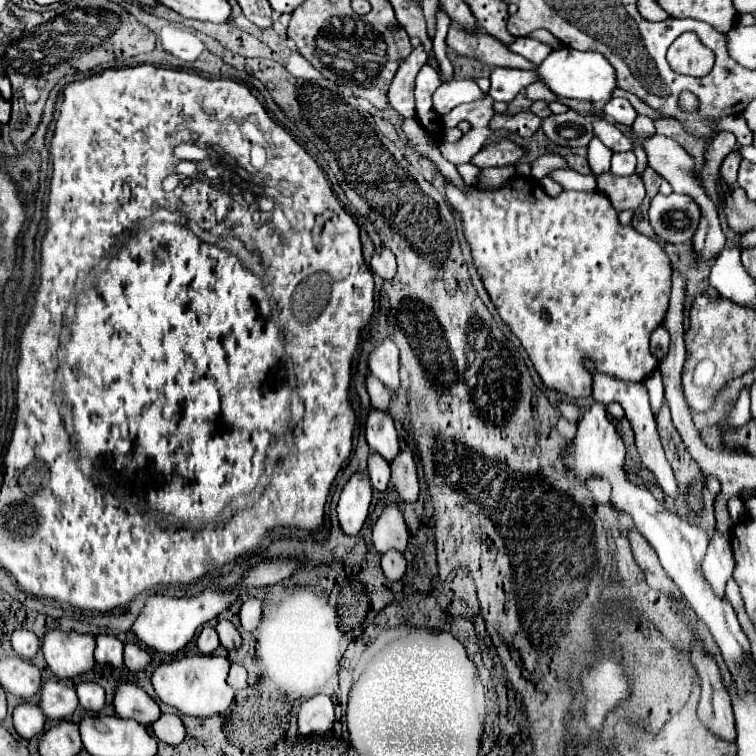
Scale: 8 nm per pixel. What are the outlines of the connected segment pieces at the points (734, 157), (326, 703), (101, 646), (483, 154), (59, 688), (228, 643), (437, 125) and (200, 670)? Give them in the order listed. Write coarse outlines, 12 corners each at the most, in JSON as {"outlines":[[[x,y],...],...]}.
{"outlines":[[[734,149],[720,167],[724,189],[736,183],[742,157]],[[328,695],[300,705],[302,735],[328,733],[334,705]],[[112,635],[96,637],[96,663],[124,665],[124,643]],[[508,139],[486,145],[472,165],[504,167],[522,157],[522,149]],[[46,681],[40,707],[48,719],[64,721],[80,701],[74,687]],[[230,621],[216,625],[222,647],[242,647],[242,635]],[[424,65],[416,77],[416,117],[434,135],[442,131],[432,111],[438,73]],[[226,657],[156,667],[158,699],[192,717],[222,715],[236,691]]]}

